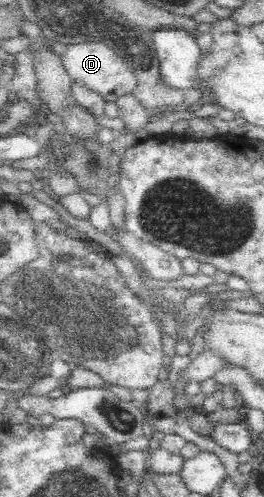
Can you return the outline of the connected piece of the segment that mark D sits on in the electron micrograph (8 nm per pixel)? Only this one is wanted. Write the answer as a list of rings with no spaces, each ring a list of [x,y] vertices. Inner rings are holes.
[[[77,42],[67,45],[61,53],[64,68],[71,78],[96,94],[99,94],[106,102],[114,102],[116,98],[133,92],[135,78],[132,71],[127,67],[124,57],[117,55],[114,47],[105,44],[90,42]]]

